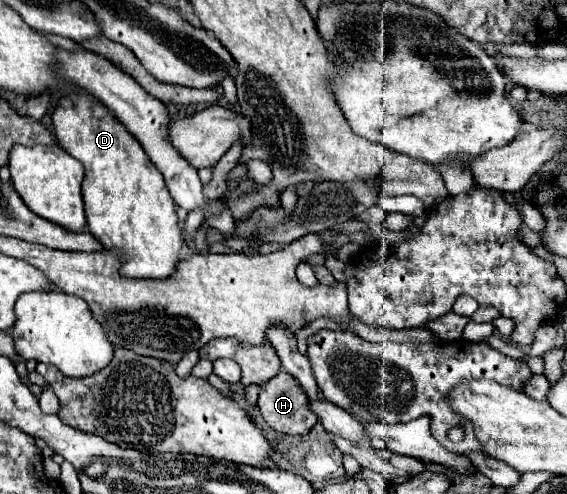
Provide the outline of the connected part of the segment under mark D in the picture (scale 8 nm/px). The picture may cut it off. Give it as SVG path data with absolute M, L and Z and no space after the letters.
M70 92L62 96L52 114L52 124L58 146L86 168L82 198L88 230L108 250L128 256L120 274L150 280L168 278L180 258L184 240L180 236L176 204L140 142L92 94Z

